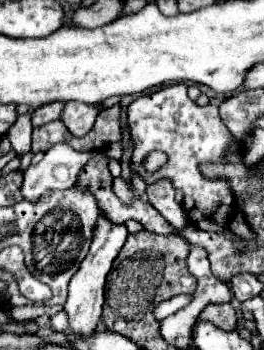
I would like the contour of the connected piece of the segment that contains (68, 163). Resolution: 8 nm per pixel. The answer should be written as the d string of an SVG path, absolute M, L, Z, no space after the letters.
M55 144L45 152L45 158L37 164L31 164L25 170L23 182L23 198L29 202L39 200L47 190L67 190L75 184L79 170L85 166L89 158L102 156L106 150L78 152L71 146Z

